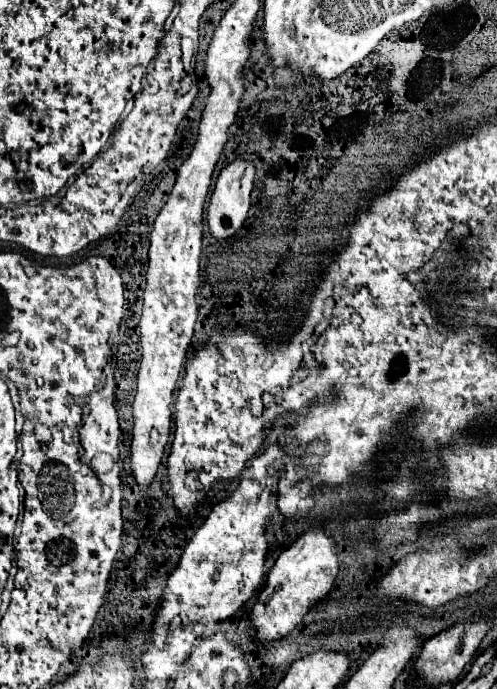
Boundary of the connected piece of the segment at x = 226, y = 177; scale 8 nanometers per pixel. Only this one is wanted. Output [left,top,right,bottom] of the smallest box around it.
[208,158,256,240]

